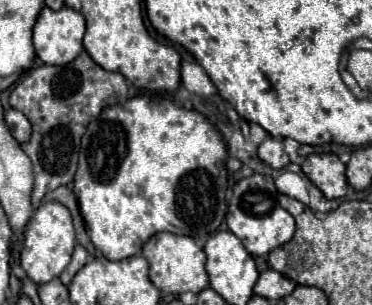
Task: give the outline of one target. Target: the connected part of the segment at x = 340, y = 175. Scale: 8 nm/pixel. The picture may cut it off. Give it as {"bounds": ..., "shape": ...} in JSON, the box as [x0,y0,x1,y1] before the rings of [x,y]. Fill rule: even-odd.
{"bounds":[302,153,346,199],"shape":[[[312,153],[304,159],[302,171],[328,197],[340,199],[346,195],[346,165],[334,153]]]}

